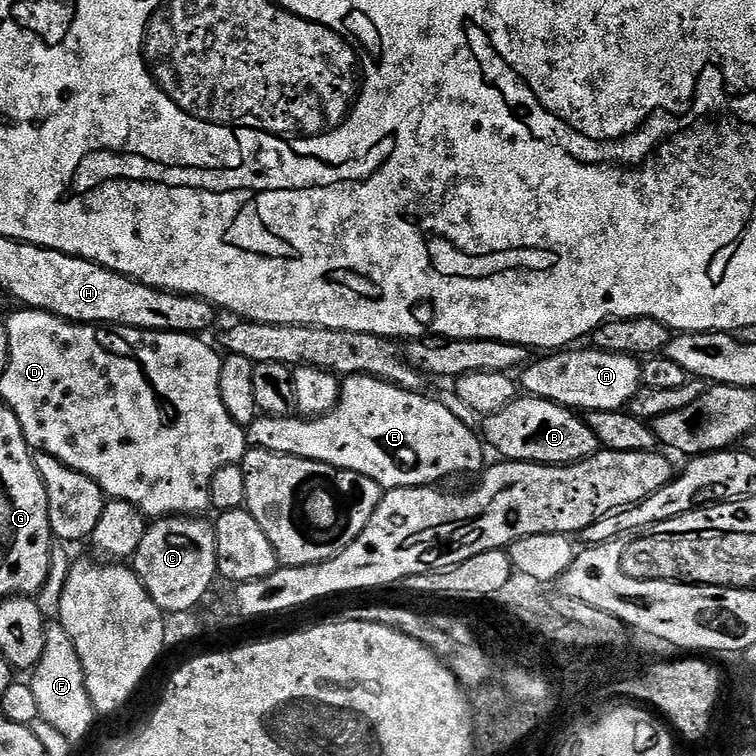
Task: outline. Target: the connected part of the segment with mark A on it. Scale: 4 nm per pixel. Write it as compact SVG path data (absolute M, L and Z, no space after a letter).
M595 346L575 350L556 350L545 360L535 360L523 369L522 388L529 396L537 396L564 408L581 413L618 412L627 409L642 387L642 364L637 357L617 352L602 352Z

